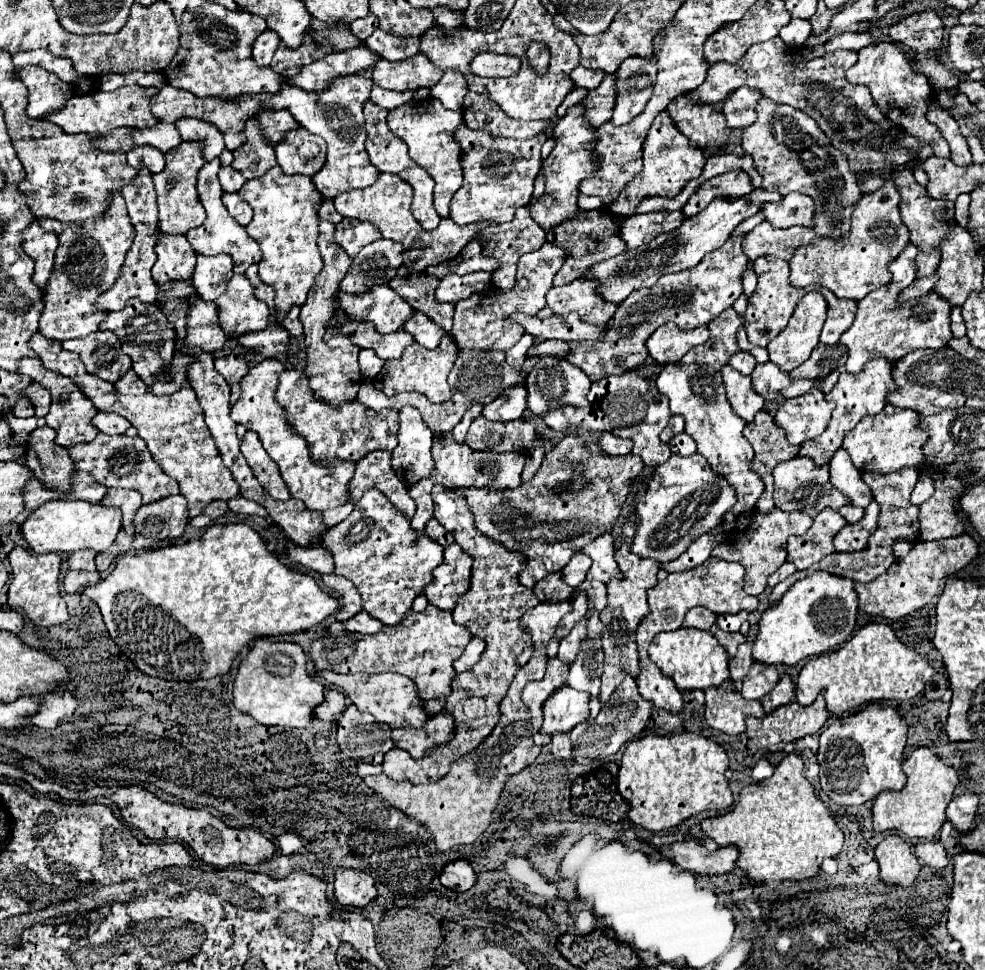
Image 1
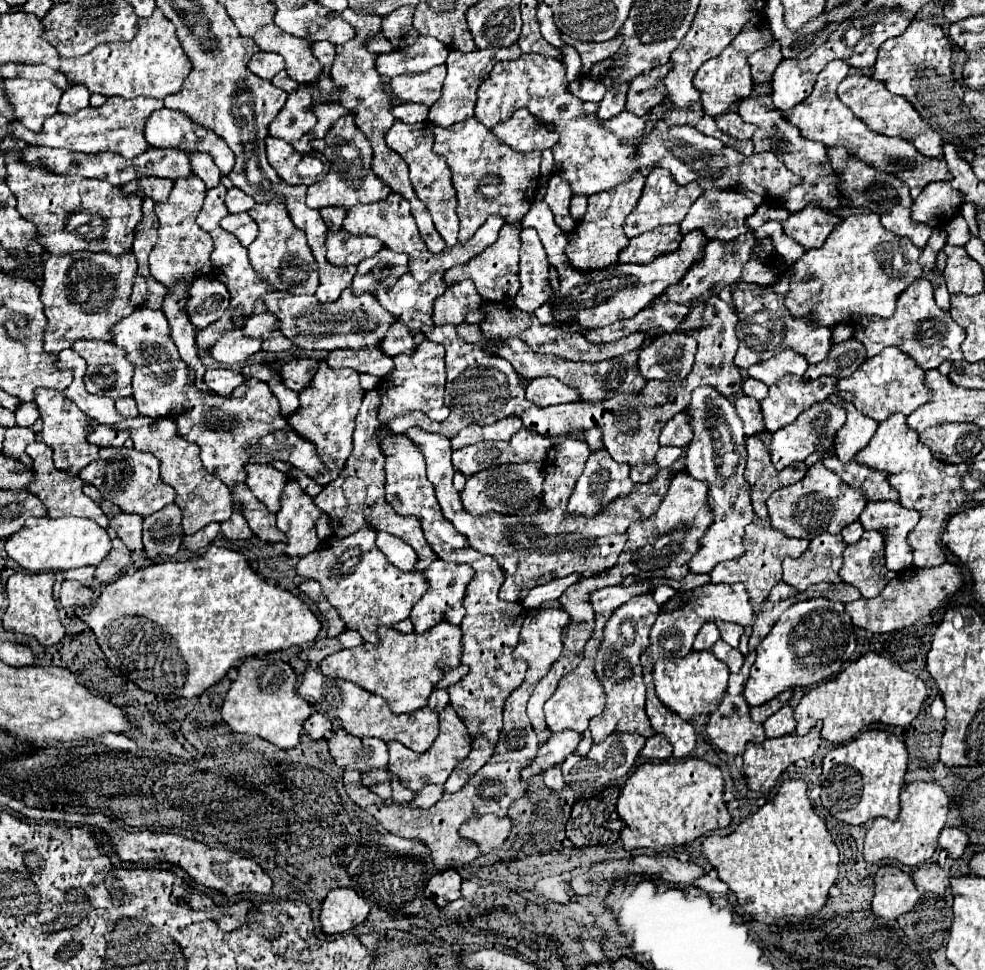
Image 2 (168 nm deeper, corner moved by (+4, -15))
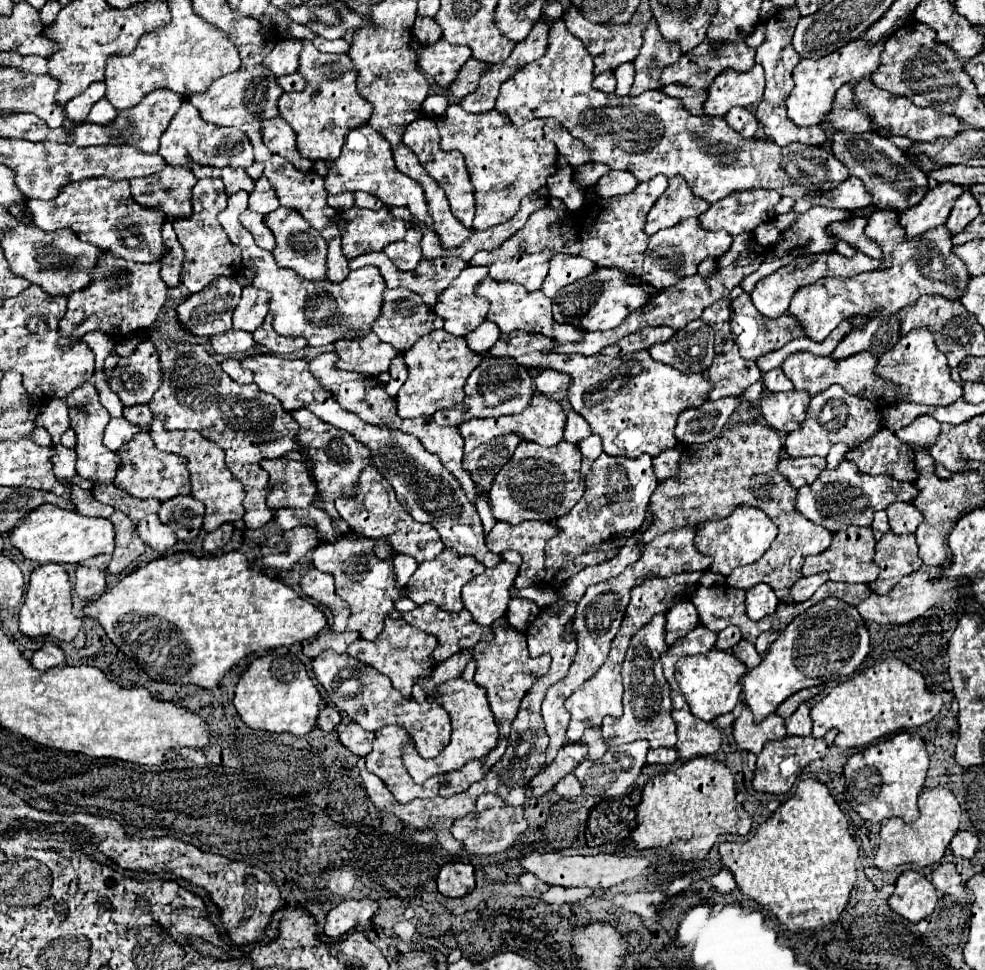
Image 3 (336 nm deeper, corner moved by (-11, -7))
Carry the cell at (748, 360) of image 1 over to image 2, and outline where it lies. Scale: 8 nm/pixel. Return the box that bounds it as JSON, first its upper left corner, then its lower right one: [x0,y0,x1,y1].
[743,379,769,401]

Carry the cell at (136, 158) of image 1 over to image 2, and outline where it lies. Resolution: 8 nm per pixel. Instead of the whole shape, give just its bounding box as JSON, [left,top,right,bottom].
[121,177,173,203]

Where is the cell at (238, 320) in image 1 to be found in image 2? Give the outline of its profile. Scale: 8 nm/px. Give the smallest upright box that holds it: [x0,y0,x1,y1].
[209,311,261,367]

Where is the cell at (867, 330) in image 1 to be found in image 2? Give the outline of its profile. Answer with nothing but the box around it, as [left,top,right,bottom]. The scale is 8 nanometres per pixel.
[855,279,965,369]

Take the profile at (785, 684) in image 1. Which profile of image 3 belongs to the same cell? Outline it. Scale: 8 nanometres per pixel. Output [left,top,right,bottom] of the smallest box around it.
[786,703,812,737]

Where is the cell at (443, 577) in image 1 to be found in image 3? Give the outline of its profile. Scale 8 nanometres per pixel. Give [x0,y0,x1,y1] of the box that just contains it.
[408,549,486,613]

